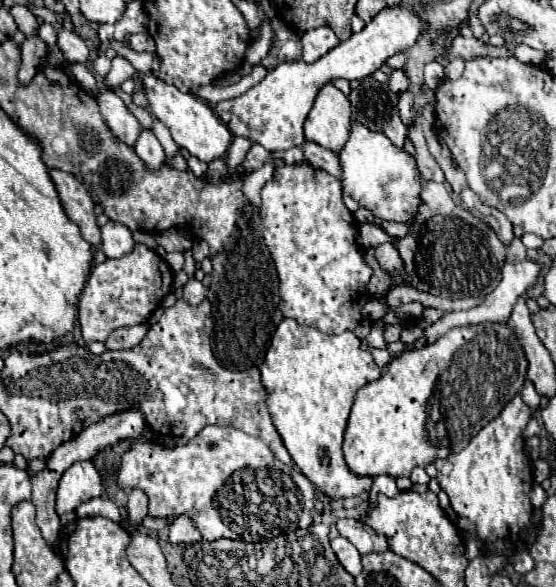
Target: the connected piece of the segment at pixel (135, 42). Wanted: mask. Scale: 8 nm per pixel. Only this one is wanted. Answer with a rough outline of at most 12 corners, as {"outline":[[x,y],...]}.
{"outline":[[148,33],[130,39],[134,51],[154,53],[154,39]]}

